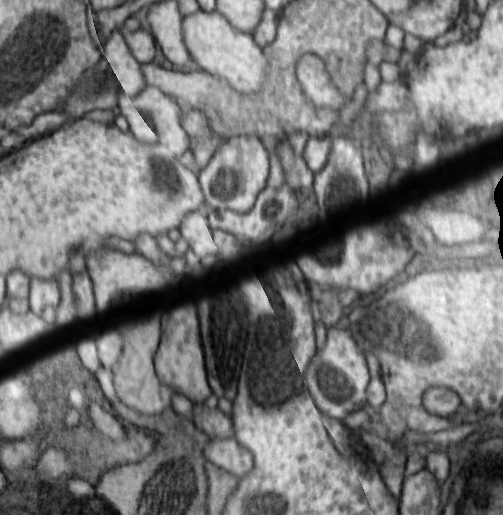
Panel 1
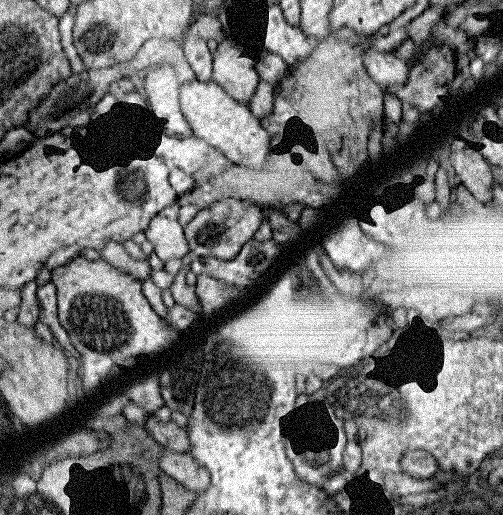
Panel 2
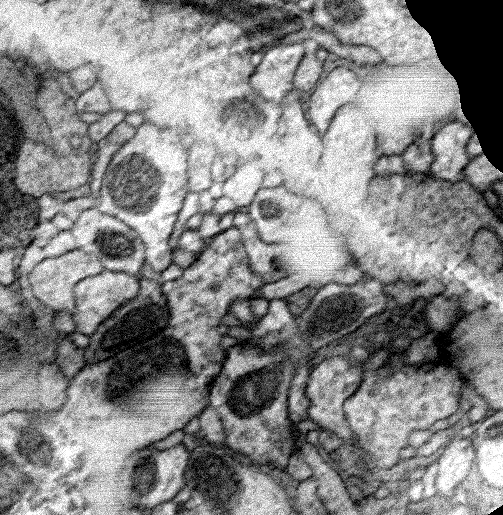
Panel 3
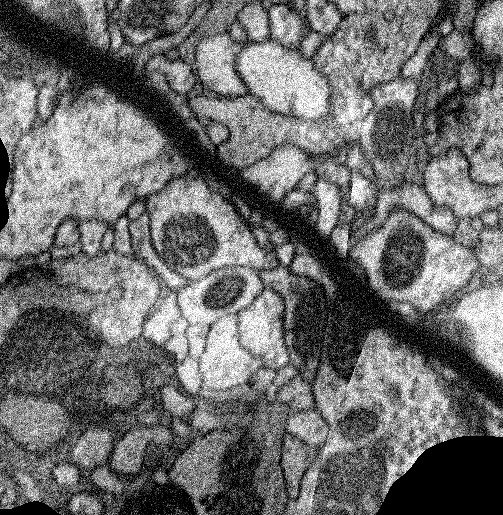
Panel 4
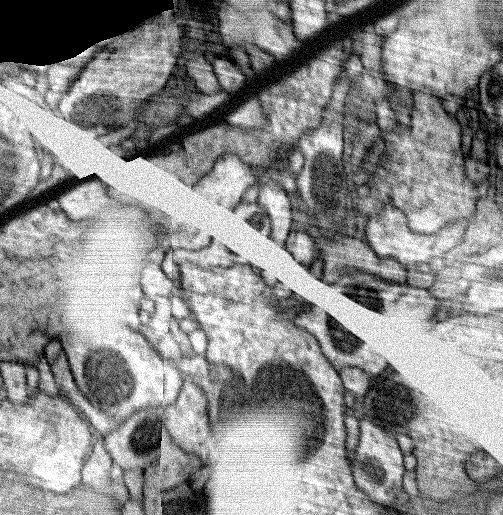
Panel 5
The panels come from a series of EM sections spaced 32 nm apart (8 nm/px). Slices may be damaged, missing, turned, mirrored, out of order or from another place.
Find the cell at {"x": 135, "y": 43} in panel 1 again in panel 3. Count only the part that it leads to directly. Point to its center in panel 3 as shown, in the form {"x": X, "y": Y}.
{"x": 307, "y": 74}

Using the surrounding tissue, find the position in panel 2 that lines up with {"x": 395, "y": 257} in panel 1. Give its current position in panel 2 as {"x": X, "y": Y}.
{"x": 380, "y": 334}

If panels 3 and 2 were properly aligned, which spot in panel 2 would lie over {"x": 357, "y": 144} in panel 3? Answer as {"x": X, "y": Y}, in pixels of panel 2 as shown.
{"x": 223, "y": 111}

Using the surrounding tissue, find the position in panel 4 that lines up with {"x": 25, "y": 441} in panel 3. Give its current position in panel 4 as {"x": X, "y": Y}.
{"x": 343, "y": 429}

